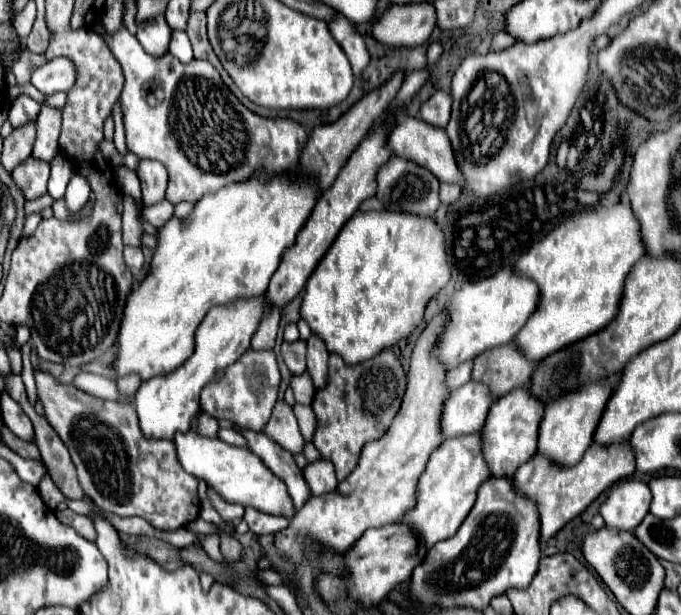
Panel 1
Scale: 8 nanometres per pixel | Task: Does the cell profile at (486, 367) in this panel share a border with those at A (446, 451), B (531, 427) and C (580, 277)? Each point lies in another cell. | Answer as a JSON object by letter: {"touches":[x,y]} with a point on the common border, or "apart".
{"A":"apart","B":{"touches":[512,389]},"C":{"touches":[523,353]}}

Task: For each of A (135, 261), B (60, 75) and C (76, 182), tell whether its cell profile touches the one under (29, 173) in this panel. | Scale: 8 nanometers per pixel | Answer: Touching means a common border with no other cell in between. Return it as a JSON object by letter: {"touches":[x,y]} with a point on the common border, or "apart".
{"A":"apart","B":"apart","C":"apart"}

